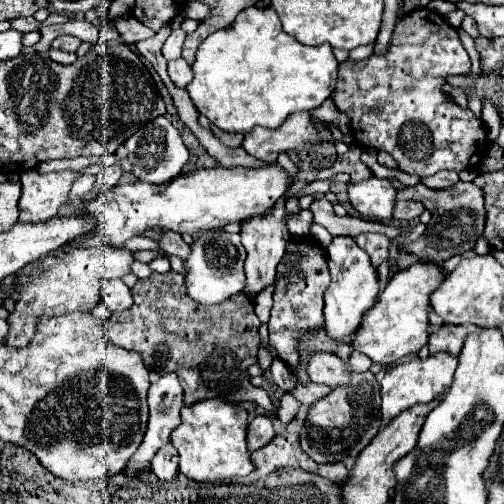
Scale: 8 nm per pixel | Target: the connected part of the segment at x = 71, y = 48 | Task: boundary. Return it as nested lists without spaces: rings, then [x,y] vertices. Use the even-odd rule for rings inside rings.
[[[59,36],[57,40],[53,40],[51,48],[55,50],[65,50],[65,52],[77,52],[81,40],[77,40],[75,36]]]

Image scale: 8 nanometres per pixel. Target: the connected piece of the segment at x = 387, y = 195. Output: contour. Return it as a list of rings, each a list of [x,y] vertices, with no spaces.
[[[373,176],[367,182],[349,184],[349,200],[359,214],[377,220],[387,220],[393,216],[397,188],[389,180]]]

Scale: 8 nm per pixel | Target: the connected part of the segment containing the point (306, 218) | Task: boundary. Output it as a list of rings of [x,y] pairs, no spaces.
[[[301,210],[299,214],[293,214],[289,220],[289,230],[293,236],[307,236],[309,234],[309,226],[311,226],[313,218],[309,210]]]

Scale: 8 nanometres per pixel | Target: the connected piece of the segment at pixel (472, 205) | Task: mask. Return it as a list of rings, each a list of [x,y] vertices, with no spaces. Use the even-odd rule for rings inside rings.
[[[419,182],[411,188],[399,190],[399,200],[419,200],[431,212],[431,222],[427,224],[425,238],[405,246],[405,250],[411,254],[417,254],[421,258],[421,262],[437,262],[439,264],[439,262],[449,260],[455,254],[475,248],[475,242],[483,234],[483,228],[487,222],[485,194],[473,182],[457,182],[455,186],[445,188],[445,190],[433,190]]]

